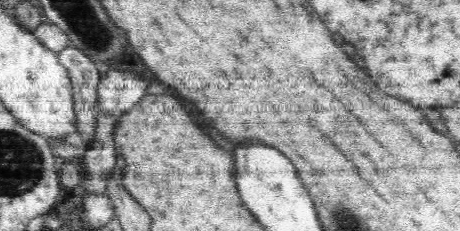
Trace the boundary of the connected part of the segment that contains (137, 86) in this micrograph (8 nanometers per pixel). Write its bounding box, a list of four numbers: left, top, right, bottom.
[97,68,149,117]

